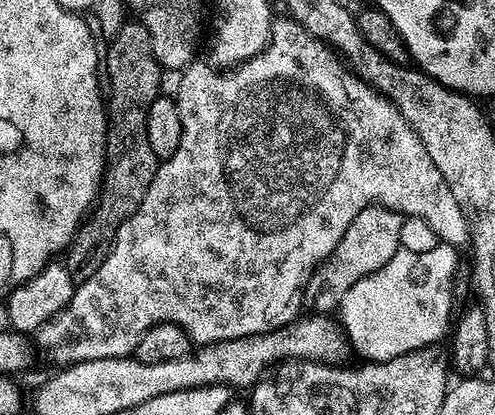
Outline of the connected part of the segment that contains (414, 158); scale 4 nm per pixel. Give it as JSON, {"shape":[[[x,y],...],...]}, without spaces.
{"shape":[[[288,17],[279,18],[272,24],[272,34],[268,43],[258,55],[236,64],[232,69],[225,69],[222,75],[217,75],[218,68],[212,62],[200,63],[194,61],[181,71],[179,89],[175,96],[179,111],[179,121],[182,122],[182,136],[179,147],[170,159],[164,160],[158,166],[155,177],[147,189],[147,197],[143,197],[143,205],[123,225],[119,225],[117,236],[109,256],[99,265],[96,273],[92,273],[82,283],[76,284],[70,294],[69,302],[57,312],[56,316],[46,319],[40,324],[35,343],[40,346],[64,369],[75,363],[91,361],[92,359],[123,359],[136,352],[139,341],[147,329],[156,323],[174,323],[188,333],[194,344],[204,345],[218,343],[235,337],[258,335],[279,329],[283,325],[292,323],[298,318],[303,307],[303,292],[307,281],[317,270],[319,264],[324,263],[327,256],[333,251],[335,233],[343,227],[343,219],[333,215],[333,206],[342,207],[346,216],[352,217],[365,207],[386,207],[397,212],[402,217],[414,215],[422,219],[438,236],[440,242],[450,243],[454,249],[470,242],[469,228],[463,213],[451,197],[451,189],[447,189],[447,181],[439,169],[435,169],[435,161],[427,157],[427,149],[423,141],[407,125],[407,121],[395,109],[395,105],[384,95],[378,93],[369,84],[363,82],[352,70],[347,69],[340,54],[334,51],[329,44],[308,33],[296,21]]]}

